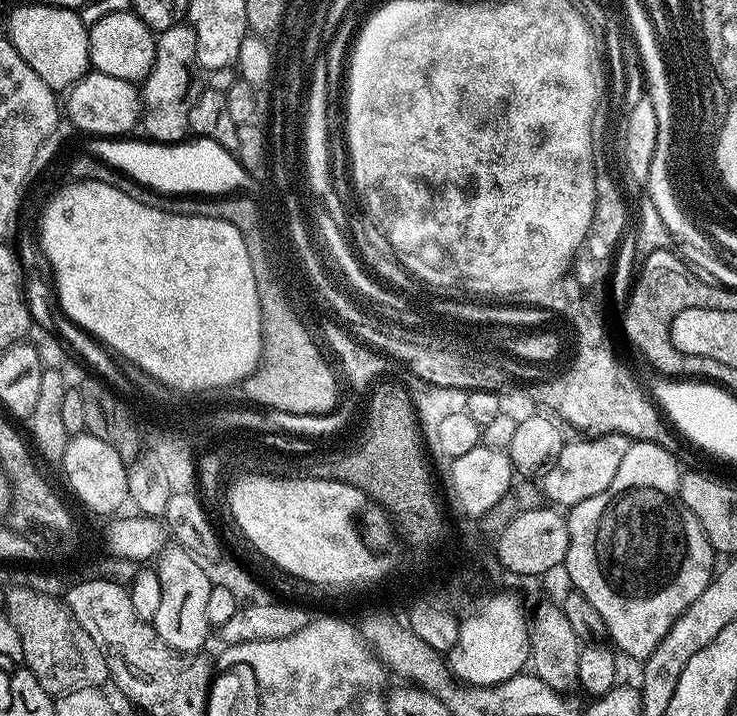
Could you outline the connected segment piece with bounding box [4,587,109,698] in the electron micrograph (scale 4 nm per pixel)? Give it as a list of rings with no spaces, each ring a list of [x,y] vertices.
[[[9,587],[6,592],[6,615],[14,630],[18,630],[23,667],[29,668],[34,678],[38,678],[44,692],[55,698],[74,690],[100,688],[103,680],[109,679],[102,650],[98,650],[94,638],[78,626],[63,599],[36,593],[27,587]]]

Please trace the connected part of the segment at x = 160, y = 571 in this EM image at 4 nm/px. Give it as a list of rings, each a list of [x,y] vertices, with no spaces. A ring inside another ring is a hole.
[[[168,546],[161,552],[154,564],[154,571],[162,582],[162,599],[158,602],[158,610],[150,621],[162,642],[181,654],[196,654],[208,640],[210,625],[206,618],[206,605],[210,599],[210,590],[214,583],[209,569],[198,566],[182,550]]]

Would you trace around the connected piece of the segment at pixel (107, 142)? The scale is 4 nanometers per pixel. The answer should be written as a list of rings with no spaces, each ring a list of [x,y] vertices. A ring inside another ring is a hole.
[[[144,138],[132,139],[93,139],[91,155],[97,160],[104,161],[117,172],[129,176],[131,180],[137,180],[138,183],[161,192],[199,194],[205,198],[220,196],[220,191],[224,188],[224,178],[230,176],[226,170],[228,170],[228,159],[233,153],[224,149],[218,142],[205,138],[192,138],[179,144],[157,144]]]

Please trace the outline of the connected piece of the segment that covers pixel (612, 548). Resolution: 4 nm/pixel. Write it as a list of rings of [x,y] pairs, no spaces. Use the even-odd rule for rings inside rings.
[[[650,441],[629,443],[626,458],[622,458],[622,466],[614,474],[614,482],[602,494],[571,505],[566,512],[570,546],[563,571],[568,571],[571,587],[590,598],[594,610],[598,610],[607,639],[637,662],[653,654],[675,620],[706,590],[717,567],[718,556],[712,551],[712,543],[680,497],[682,468],[676,465],[675,459],[673,453]]]

